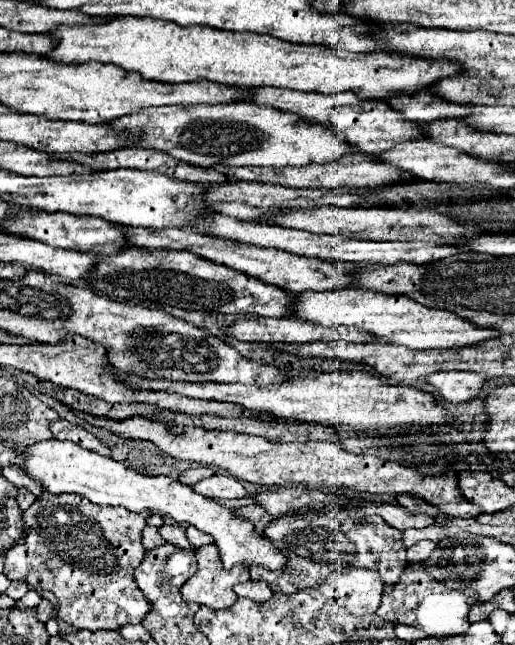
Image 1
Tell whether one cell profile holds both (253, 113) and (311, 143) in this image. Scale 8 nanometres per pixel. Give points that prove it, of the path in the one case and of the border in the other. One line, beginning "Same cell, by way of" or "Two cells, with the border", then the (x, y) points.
Same cell, by way of (303, 138)

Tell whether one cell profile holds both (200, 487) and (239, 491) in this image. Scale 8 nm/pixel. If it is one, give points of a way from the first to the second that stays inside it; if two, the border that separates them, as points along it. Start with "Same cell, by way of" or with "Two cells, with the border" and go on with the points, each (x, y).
Same cell, by way of (234, 486)

